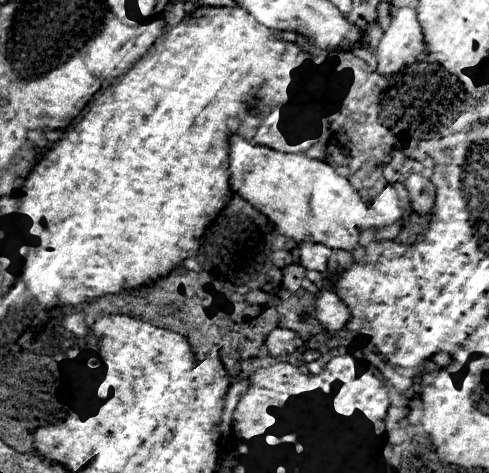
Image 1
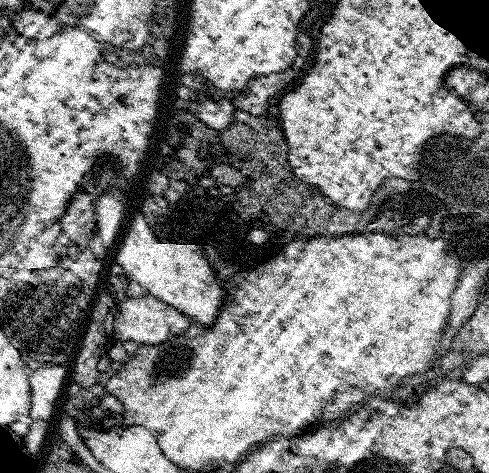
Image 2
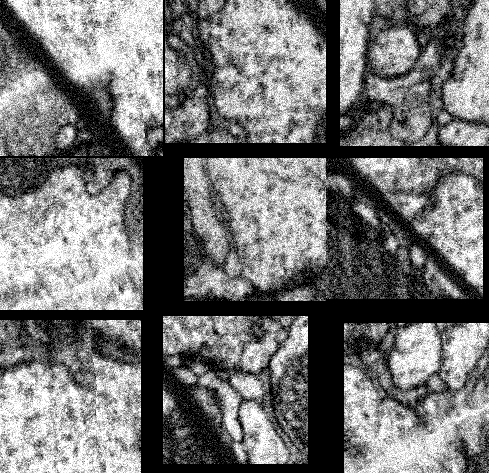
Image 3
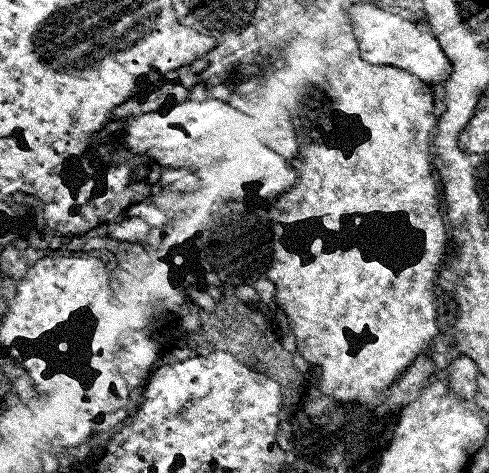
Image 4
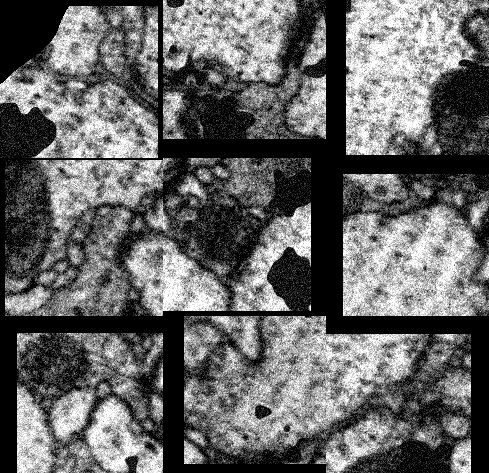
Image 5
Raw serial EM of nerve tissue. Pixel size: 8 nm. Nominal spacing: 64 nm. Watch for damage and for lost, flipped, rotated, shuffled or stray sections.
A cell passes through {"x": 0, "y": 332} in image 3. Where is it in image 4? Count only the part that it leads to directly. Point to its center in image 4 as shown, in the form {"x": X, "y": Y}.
{"x": 487, "y": 397}

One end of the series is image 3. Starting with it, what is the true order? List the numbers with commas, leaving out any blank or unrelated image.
3, 5, 1, 2, 4

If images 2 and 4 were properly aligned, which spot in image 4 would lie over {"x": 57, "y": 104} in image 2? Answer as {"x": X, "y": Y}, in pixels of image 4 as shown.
{"x": 41, "y": 129}

